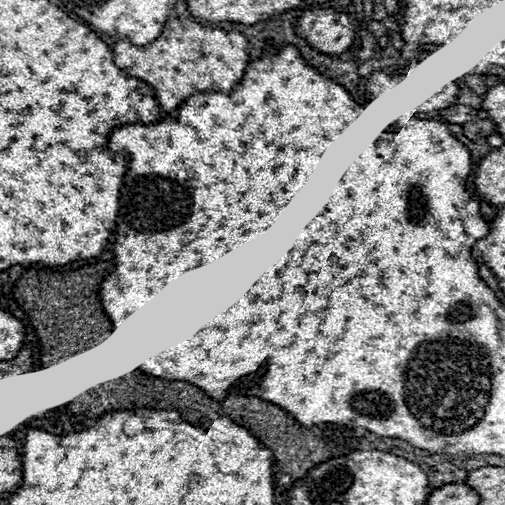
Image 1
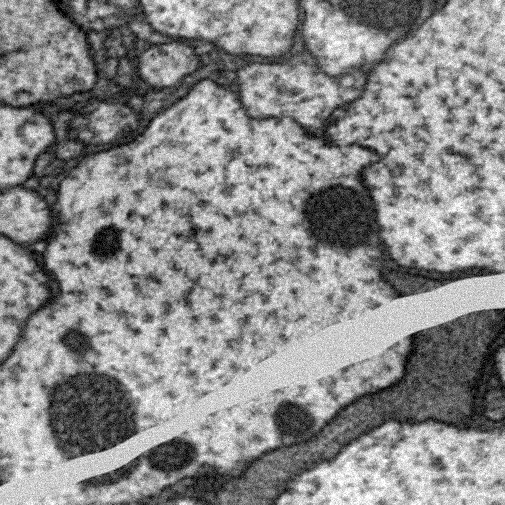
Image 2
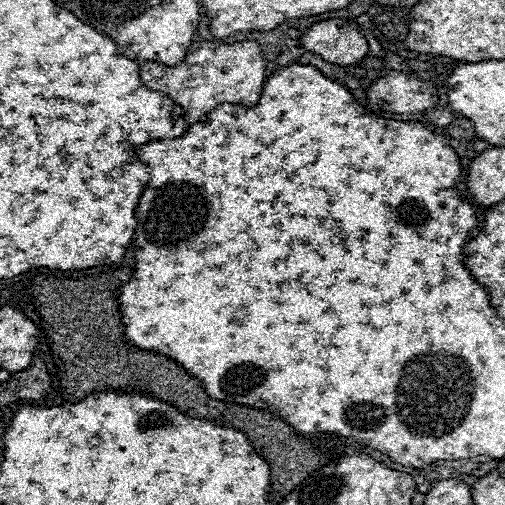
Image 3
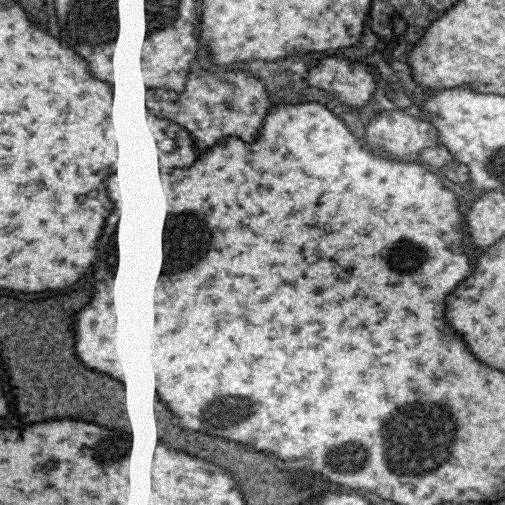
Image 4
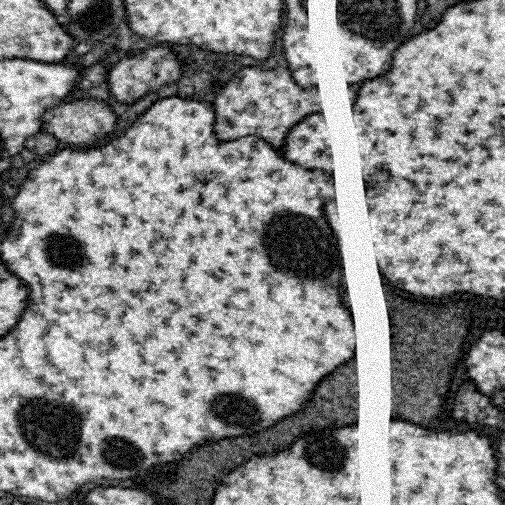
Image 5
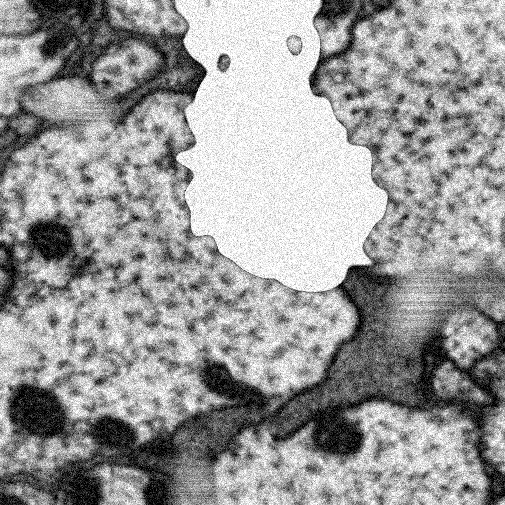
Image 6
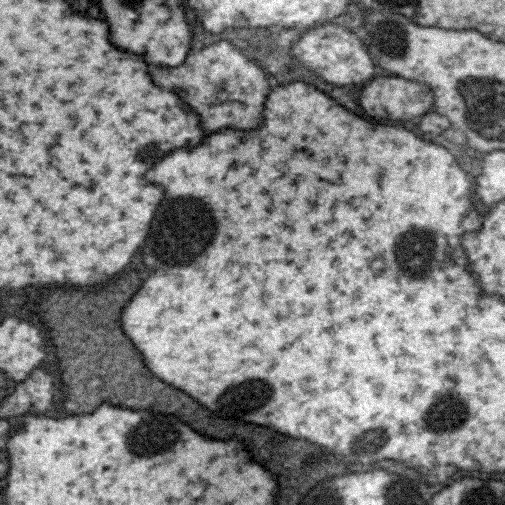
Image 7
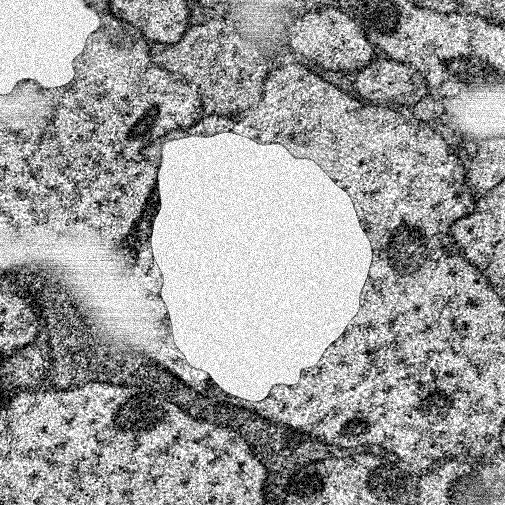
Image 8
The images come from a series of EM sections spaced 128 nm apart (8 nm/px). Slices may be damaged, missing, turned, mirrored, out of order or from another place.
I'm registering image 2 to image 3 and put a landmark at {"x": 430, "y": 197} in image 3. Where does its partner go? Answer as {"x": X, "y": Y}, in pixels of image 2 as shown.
{"x": 84, "y": 232}

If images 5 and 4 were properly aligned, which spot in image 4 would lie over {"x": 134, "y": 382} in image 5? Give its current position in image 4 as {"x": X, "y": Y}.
{"x": 335, "y": 393}

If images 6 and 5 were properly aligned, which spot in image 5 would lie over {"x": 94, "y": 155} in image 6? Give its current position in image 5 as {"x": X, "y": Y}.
{"x": 110, "y": 181}

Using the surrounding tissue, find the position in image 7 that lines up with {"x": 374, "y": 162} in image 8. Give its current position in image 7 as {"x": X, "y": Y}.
{"x": 380, "y": 179}

